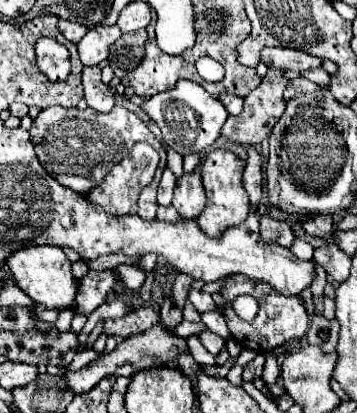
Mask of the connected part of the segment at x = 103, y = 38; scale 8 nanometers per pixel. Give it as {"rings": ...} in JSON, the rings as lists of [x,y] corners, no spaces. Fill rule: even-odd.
{"rings":[[[117,25],[113,26],[92,26],[84,38],[78,42],[78,54],[80,60],[86,66],[92,64],[100,64],[108,58],[110,54],[110,46],[114,44],[116,38],[120,38],[122,32]]]}

